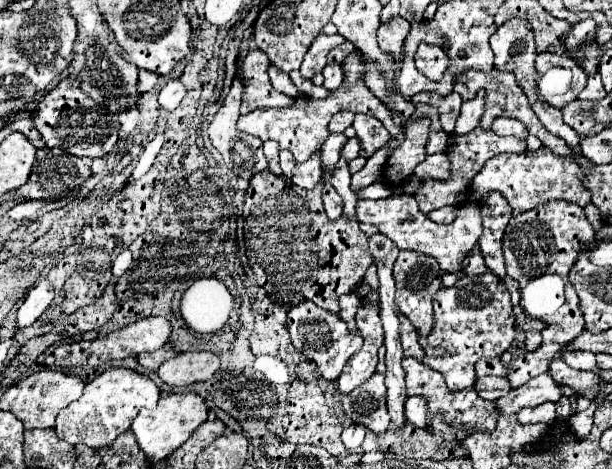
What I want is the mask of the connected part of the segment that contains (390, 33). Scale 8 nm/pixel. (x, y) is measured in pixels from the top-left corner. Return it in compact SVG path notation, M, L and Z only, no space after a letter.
M395 17L391 23L381 25L377 31L377 43L381 47L381 51L389 53L395 61L395 69L399 69L399 61L403 59L403 41L409 35L409 23L405 23L405 19Z

